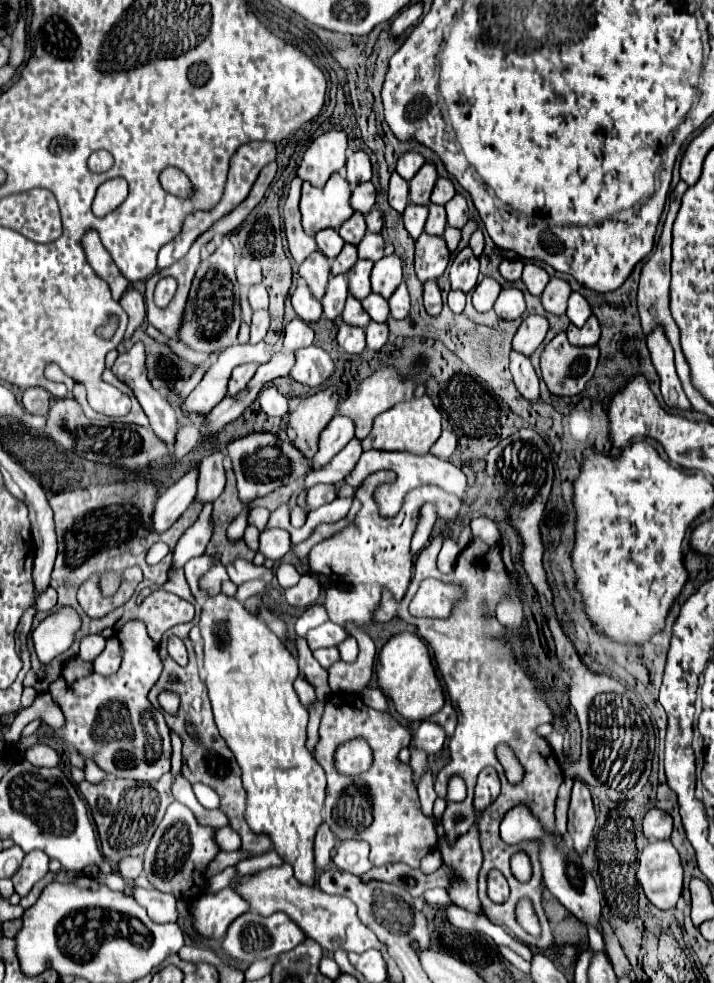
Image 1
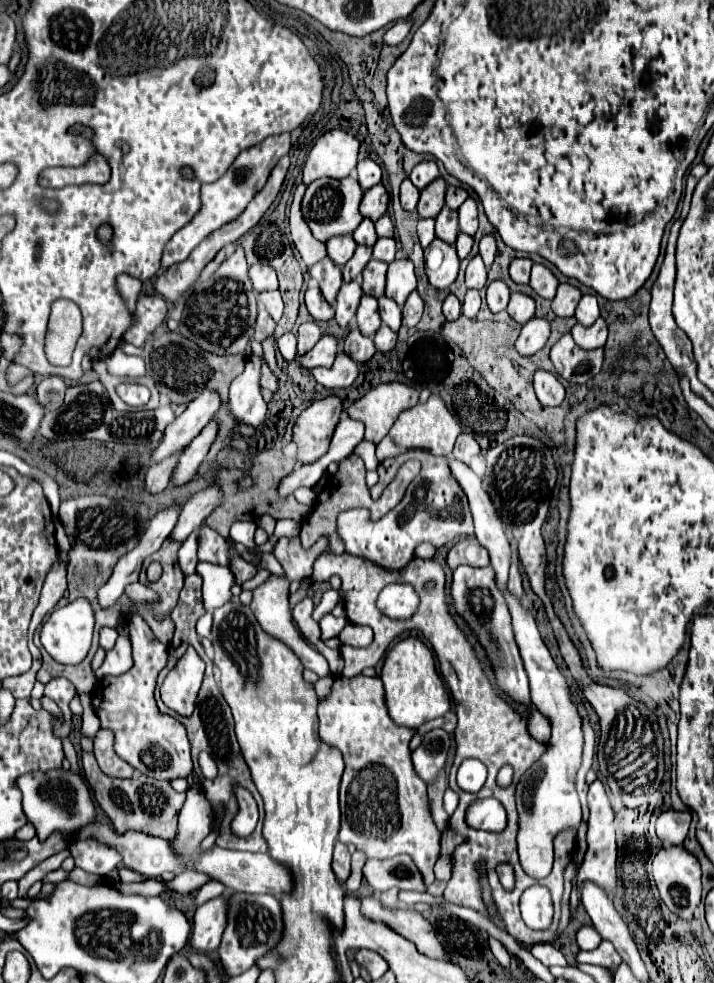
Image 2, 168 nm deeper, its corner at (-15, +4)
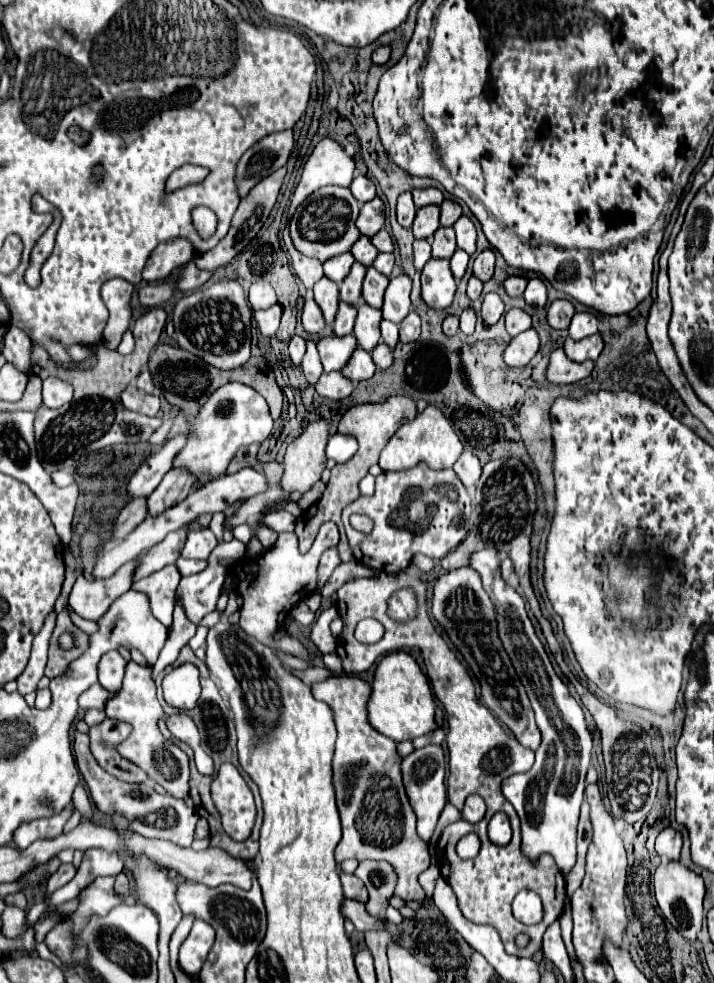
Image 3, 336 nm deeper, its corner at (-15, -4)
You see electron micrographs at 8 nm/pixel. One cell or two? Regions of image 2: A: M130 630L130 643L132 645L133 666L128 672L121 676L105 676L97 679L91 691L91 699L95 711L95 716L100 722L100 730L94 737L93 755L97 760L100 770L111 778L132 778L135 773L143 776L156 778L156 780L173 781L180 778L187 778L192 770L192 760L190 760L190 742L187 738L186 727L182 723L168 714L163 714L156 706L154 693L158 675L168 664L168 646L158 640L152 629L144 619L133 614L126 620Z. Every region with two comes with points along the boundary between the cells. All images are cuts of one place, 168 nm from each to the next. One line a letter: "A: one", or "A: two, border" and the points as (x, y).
A: two, border (100, 729), (106, 728), (112, 733), (113, 750), (136, 771)

